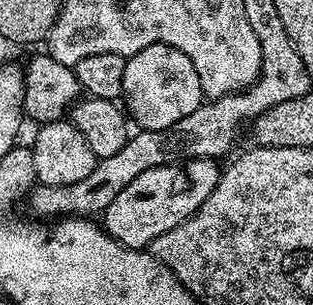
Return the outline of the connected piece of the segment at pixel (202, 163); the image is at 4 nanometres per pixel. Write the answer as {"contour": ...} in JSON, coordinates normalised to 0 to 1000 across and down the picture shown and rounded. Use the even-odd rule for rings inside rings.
{"contour":[[[617,518],[613,525],[581,525],[562,538],[530,538],[502,544],[489,557],[463,557],[463,570],[438,570],[361,662],[323,698],[326,744],[339,748],[342,764],[374,793],[387,793],[403,813],[466,816],[527,754],[553,754],[578,728],[591,728],[604,711],[642,679],[655,649],[681,636],[706,574],[706,538],[700,525],[668,518]]]}

